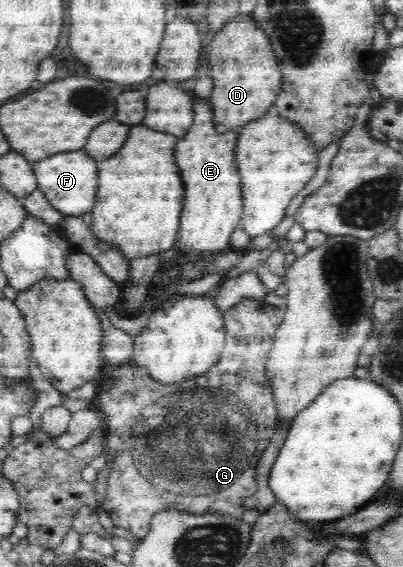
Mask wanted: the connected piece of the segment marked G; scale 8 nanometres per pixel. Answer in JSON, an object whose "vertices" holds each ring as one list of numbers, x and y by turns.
{"vertices":[[246,298,240,304,236,304,229,308,224,316,225,327,225,345,220,356,220,360,202,376,190,378,188,382,184,380,175,384,160,384,156,382,148,371,141,366,134,364,119,365,116,370,109,372,105,378,101,380,100,393,97,394,94,401,98,410,103,414,105,444,106,451,110,456,114,456,114,466,108,474,106,496,103,500,103,509,110,515,116,529,124,528,130,530,136,539,142,539,150,530,152,517,164,510,181,510,182,512,190,512,192,514,216,513,220,516,228,516,240,519,244,514,244,498,255,495,258,492,258,483,256,482,256,468,258,467,260,458,274,430,279,422,277,416,276,403,273,397,272,388,266,382,266,374,264,374,264,364,266,364,269,350,272,348,273,338,279,327,283,324,285,318,285,310,268,304,265,300,256,298]]}

